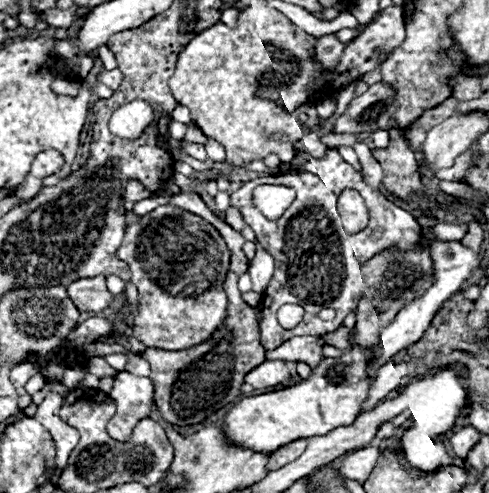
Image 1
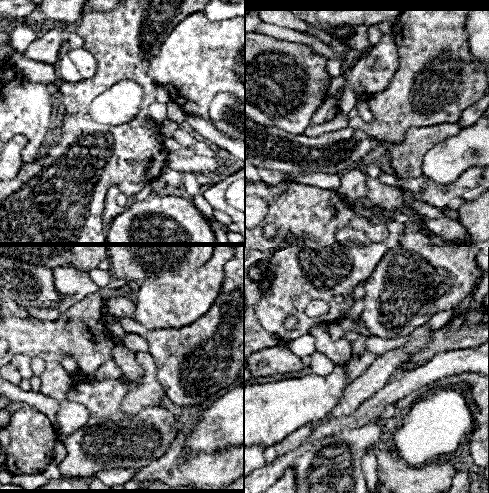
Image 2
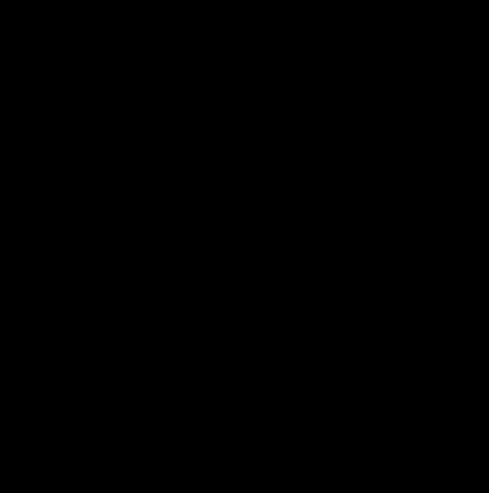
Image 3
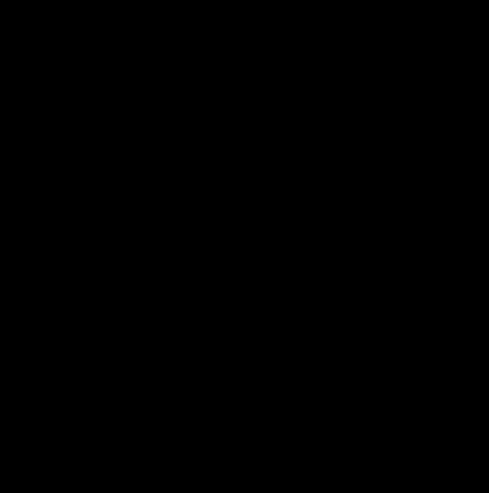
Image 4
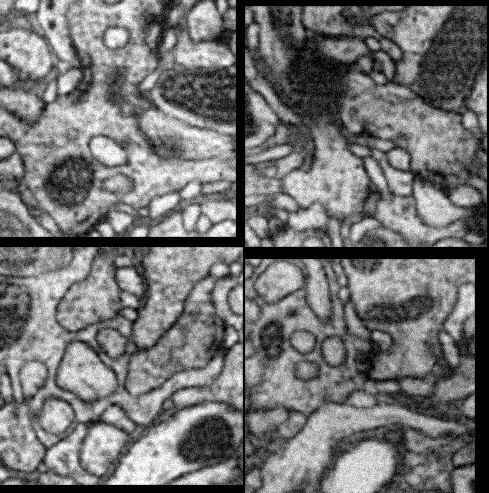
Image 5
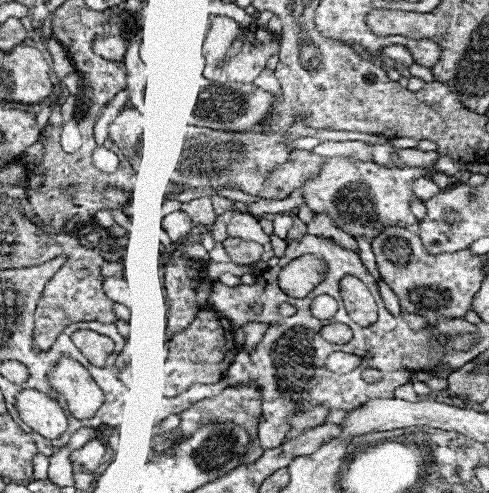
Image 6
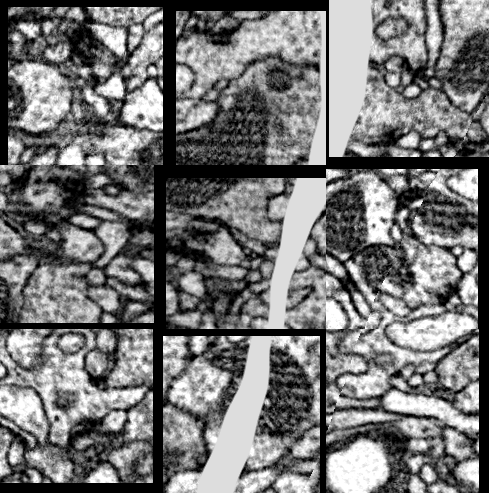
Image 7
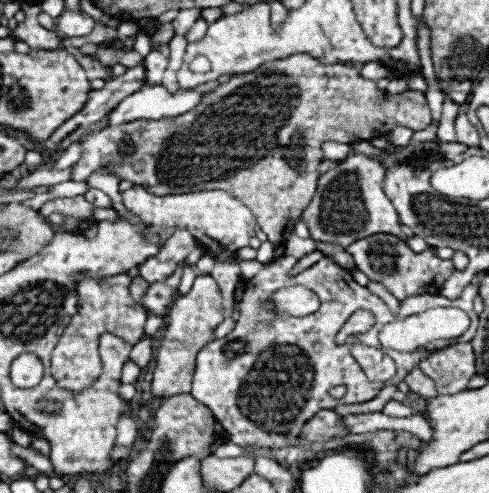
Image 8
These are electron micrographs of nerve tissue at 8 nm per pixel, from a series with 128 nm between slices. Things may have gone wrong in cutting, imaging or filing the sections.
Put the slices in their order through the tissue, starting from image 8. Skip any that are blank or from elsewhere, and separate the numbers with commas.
8, 7, 6, 5, 2, 1

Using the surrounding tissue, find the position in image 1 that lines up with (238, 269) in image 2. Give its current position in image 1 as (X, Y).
(232, 291)

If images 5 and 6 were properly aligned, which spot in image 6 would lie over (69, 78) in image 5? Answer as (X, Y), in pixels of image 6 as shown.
(62, 85)

